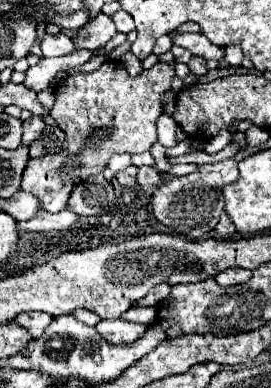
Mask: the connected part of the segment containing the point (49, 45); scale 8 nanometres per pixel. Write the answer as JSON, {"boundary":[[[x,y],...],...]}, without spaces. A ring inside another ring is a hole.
{"boundary":[[[44,33],[40,39],[40,49],[42,49],[42,57],[60,57],[76,51],[72,39],[66,37],[64,33],[58,33],[58,35]]]}

